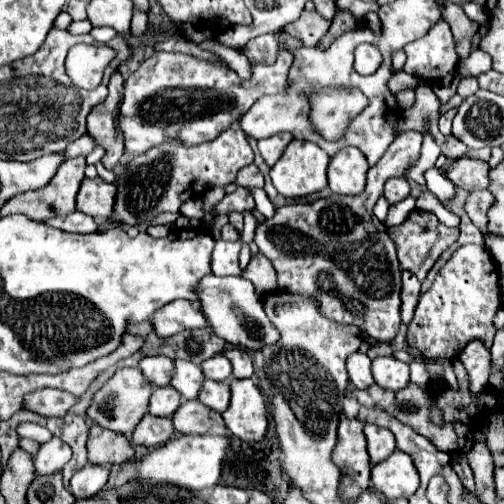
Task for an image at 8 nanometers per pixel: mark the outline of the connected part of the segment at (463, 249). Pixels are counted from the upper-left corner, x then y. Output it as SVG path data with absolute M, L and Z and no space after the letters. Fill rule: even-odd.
M464 244L440 268L432 288L420 296L414 318L408 324L406 342L426 358L448 360L454 360L472 340L480 340L486 348L490 348L496 334L494 316L500 306L500 274L488 248L478 244Z

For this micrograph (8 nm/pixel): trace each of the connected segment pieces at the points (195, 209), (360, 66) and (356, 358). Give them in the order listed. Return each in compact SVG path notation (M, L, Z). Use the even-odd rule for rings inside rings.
M196 196L192 200L186 200L180 208L180 214L184 214L186 218L194 218L194 220L202 220L204 218L204 208L202 208L202 198Z
M360 44L356 48L356 60L354 60L356 72L360 72L360 74L372 74L380 66L380 62L382 62L382 56L376 50L376 46L372 46L372 44Z
M362 352L350 354L348 360L346 360L346 368L348 368L350 382L356 388L368 388L374 382L374 378L370 374L370 358L368 358L368 354L362 354Z

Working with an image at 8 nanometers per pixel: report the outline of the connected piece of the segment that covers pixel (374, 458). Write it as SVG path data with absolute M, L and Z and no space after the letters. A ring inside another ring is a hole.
M364 424L364 434L368 440L368 454L370 454L372 464L386 460L396 450L394 434L390 430L380 428L380 426L372 426L372 424Z

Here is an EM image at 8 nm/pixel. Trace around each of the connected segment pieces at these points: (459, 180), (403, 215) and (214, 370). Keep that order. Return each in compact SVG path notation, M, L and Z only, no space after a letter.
M458 158L448 166L446 176L458 188L474 192L474 190L482 190L488 186L488 170L490 170L490 166L486 162L470 160L470 158Z
M410 195L404 201L390 206L388 216L384 222L385 227L389 228L401 224L414 209L416 209L416 199Z
M216 354L216 356L208 358L208 360L204 360L202 372L210 380L224 382L232 374L232 366L230 366L230 362L228 362L228 358L224 354Z

